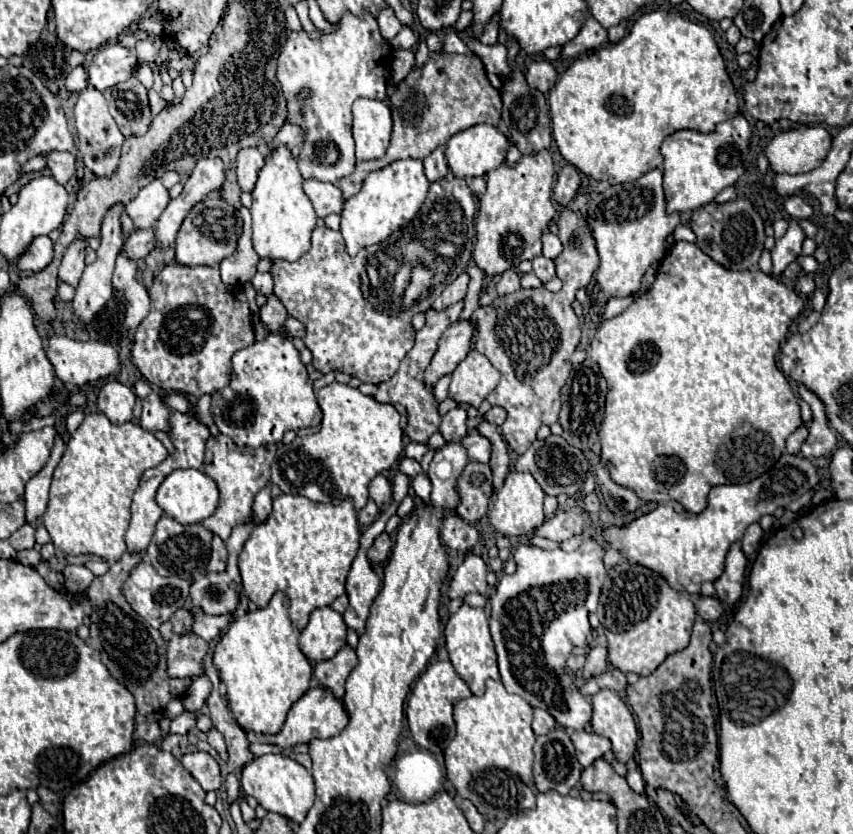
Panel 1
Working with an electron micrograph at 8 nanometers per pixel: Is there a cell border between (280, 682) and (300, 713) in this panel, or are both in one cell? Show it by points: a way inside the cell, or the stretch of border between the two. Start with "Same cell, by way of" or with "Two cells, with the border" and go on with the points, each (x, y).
Two cells, with the border (258, 738), (260, 735), (270, 736), (280, 733), (292, 705), (299, 701), (300, 697), (313, 684)

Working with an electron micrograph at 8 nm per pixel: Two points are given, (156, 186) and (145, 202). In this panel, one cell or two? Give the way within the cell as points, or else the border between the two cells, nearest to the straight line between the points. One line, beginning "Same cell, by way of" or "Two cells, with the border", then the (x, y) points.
Same cell, by way of (154, 196)

